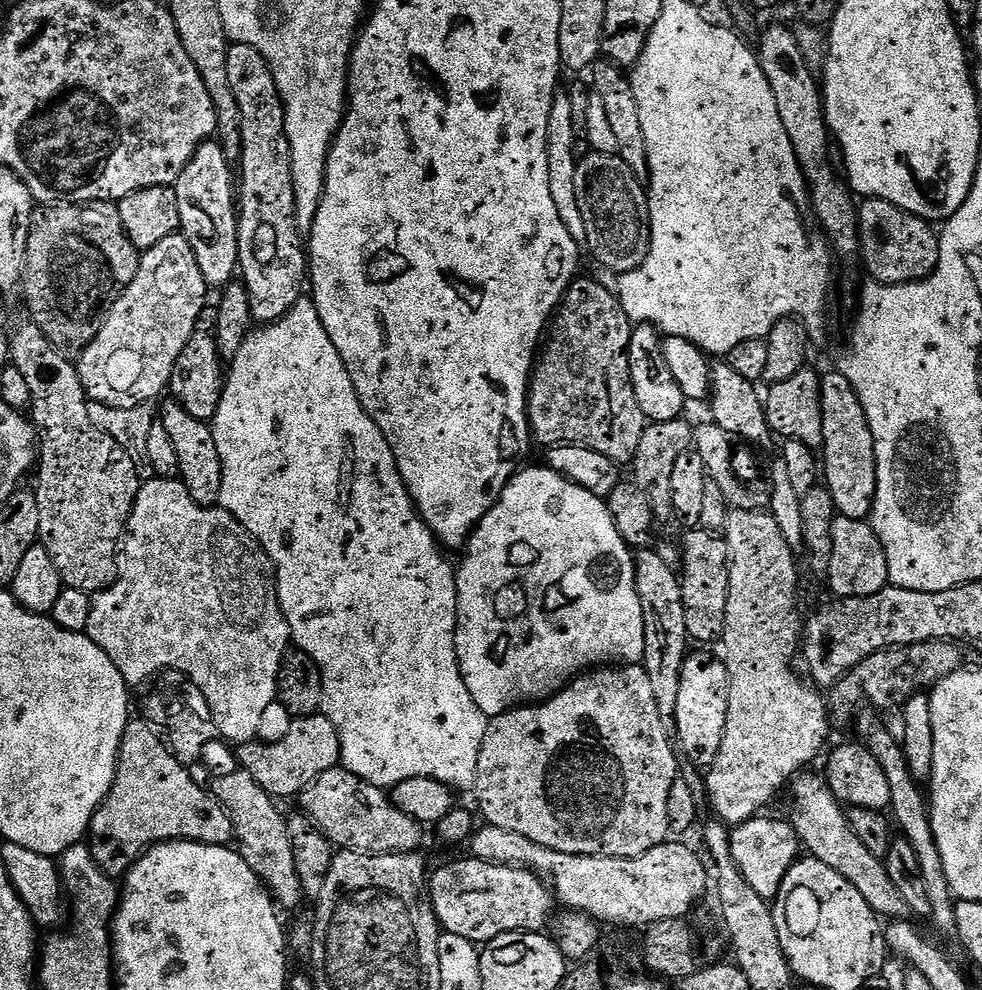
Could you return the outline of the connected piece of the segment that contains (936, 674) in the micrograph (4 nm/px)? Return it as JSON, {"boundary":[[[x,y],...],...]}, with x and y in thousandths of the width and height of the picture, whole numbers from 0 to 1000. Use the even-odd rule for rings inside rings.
{"boundary":[[[944,646],[934,651],[920,651],[886,661],[867,679],[863,679],[852,691],[847,692],[841,710],[848,728],[867,732],[877,714],[876,702],[885,707],[891,716],[916,717],[929,703],[944,700],[959,685],[979,678],[983,674],[982,659],[977,649],[968,646]]]}

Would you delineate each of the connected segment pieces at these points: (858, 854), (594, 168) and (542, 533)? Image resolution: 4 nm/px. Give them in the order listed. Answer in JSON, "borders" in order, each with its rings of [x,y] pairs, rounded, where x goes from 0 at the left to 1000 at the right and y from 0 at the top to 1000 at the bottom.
{"borders":[[[[827,778],[812,783],[805,789],[805,800],[804,831],[813,842],[818,860],[828,869],[841,871],[845,879],[853,879],[853,883],[857,883],[857,887],[862,887],[862,891],[866,891],[866,895],[870,895],[870,899],[874,899],[874,903],[882,907],[893,925],[905,930],[924,926],[926,917],[919,903],[914,903],[914,895],[906,891],[903,872],[897,866],[886,863],[886,858],[879,853],[878,846],[870,842],[860,813],[851,807],[838,783],[831,781],[830,784]]],[[[600,153],[599,158],[590,159],[585,176],[585,196],[589,196],[589,208],[593,212],[593,224],[597,224],[597,251],[607,258],[607,263],[624,277],[641,275],[654,265],[658,265],[658,257],[662,253],[662,212],[660,211],[660,195],[657,187],[633,164],[631,158]]],[[[537,473],[521,482],[521,486],[511,495],[509,506],[485,530],[471,555],[473,567],[466,570],[464,580],[464,660],[468,680],[475,689],[475,697],[479,697],[479,705],[483,705],[487,717],[491,717],[491,721],[498,725],[510,723],[520,715],[541,713],[559,707],[573,695],[577,695],[596,677],[603,677],[608,673],[652,671],[656,666],[655,620],[648,595],[646,558],[629,539],[618,508],[612,502],[601,499],[601,495],[580,487],[563,473]]]]}

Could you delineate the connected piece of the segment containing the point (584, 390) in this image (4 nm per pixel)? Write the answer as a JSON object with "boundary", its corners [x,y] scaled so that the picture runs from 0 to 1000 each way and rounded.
{"boundary":[[[588,281],[584,283],[578,290],[578,296],[570,304],[570,310],[566,312],[561,324],[560,330],[556,335],[556,342],[548,356],[548,363],[544,368],[542,382],[538,386],[538,430],[542,434],[543,445],[547,449],[561,451],[563,448],[584,448],[585,451],[597,451],[601,455],[609,455],[609,459],[617,459],[617,463],[626,465],[632,471],[643,470],[646,459],[650,455],[650,446],[654,446],[654,438],[658,431],[658,425],[654,418],[654,410],[650,410],[650,402],[646,402],[646,386],[642,382],[642,341],[646,325],[633,313],[633,305],[630,299],[622,290],[610,287],[607,283],[594,283]]]}

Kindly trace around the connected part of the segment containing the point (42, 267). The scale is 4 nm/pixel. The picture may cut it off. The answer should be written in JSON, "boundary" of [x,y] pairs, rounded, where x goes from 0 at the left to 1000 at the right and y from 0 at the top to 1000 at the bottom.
{"boundary":[[[95,202],[85,206],[75,206],[72,204],[58,204],[48,208],[41,208],[34,213],[33,231],[31,232],[31,244],[29,245],[29,274],[26,282],[22,288],[22,299],[29,302],[29,311],[35,318],[41,319],[39,326],[45,338],[62,354],[70,354],[69,352],[77,352],[76,354],[85,354],[92,345],[96,345],[96,341],[100,337],[100,333],[104,333],[104,329],[108,325],[108,321],[112,317],[112,313],[116,309],[116,305],[120,305],[120,301],[132,289],[132,285],[136,285],[136,277],[141,277],[143,272],[144,252],[137,251],[128,232],[124,228],[124,220],[122,219],[122,211],[117,205],[108,202]]]}

